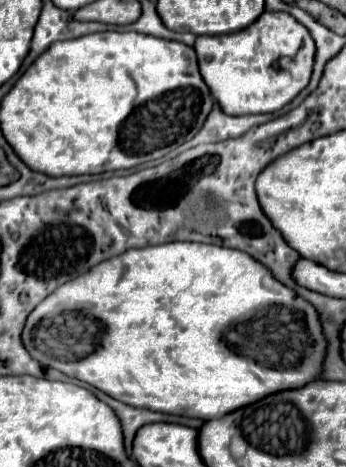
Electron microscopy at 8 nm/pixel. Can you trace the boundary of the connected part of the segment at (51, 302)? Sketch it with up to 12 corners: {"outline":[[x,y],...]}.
{"outline":[[206,243],[128,249],[26,351],[126,405],[222,417],[318,379],[310,303]]}

